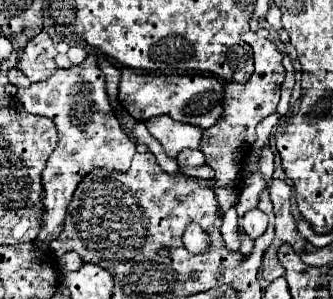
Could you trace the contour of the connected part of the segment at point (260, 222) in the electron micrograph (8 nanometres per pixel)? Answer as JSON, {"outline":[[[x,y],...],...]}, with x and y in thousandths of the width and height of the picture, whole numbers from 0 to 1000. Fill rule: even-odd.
{"outline":[[[757,699],[733,719],[727,746],[733,746],[733,773],[745,779],[745,793],[775,799],[805,759],[805,719],[793,719],[781,699]]]}

